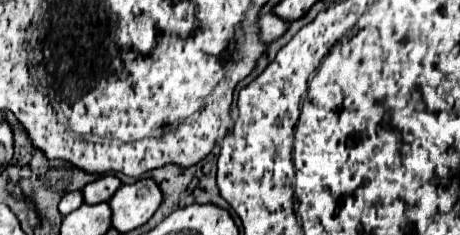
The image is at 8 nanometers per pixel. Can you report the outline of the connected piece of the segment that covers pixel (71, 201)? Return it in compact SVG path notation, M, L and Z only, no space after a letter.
M72 192L72 194L64 194L64 198L60 200L60 204L58 204L58 212L62 214L62 216L66 216L66 214L70 214L70 212L74 212L76 208L80 208L82 206L82 192Z

